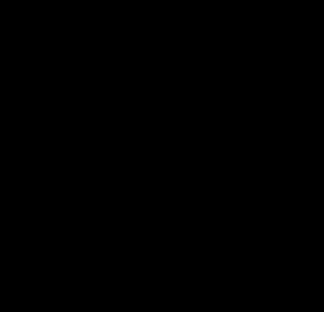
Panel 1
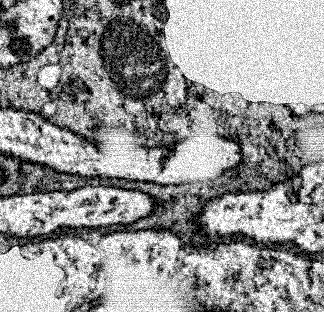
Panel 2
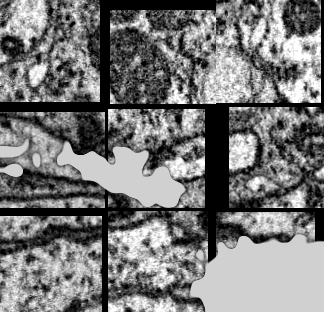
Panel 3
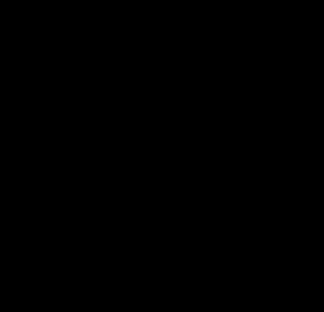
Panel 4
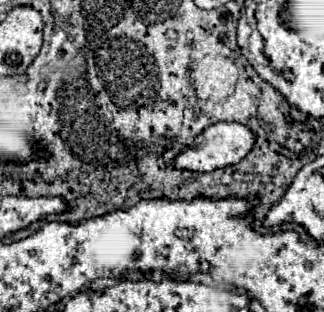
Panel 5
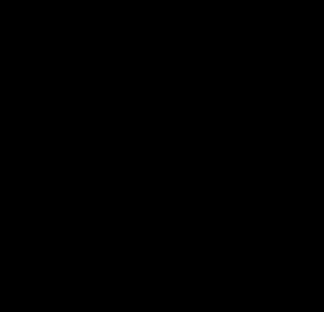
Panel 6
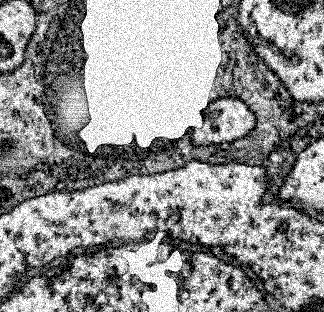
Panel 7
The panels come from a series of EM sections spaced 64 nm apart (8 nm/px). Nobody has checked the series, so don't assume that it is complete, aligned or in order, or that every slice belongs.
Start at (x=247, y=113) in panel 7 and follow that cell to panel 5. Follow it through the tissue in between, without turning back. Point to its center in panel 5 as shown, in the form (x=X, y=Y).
(x=224, y=145)

